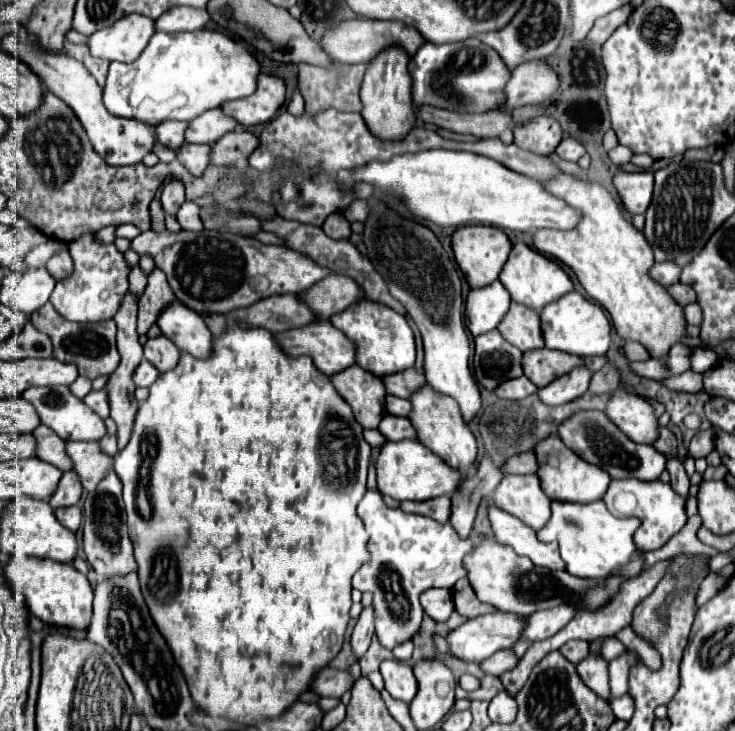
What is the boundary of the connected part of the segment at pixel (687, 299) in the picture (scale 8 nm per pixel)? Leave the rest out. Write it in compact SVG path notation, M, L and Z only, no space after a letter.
M673 284L673 286L669 286L667 290L669 290L669 294L677 300L677 304L681 304L681 306L693 304L693 302L697 300L695 290L693 290L691 286L687 286L687 284Z

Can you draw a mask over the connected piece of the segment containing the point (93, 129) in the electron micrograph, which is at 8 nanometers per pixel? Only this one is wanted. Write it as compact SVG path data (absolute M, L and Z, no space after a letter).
M7 34L1 40L1 50L9 52L11 56L19 58L21 62L27 62L27 66L31 66L31 70L35 70L35 74L39 74L39 80L43 82L43 86L75 110L95 152L101 158L105 158L107 164L115 164L115 166L137 164L153 150L155 140L157 140L155 128L149 124L143 124L139 120L111 114L103 106L103 100L101 100L103 90L99 88L95 78L91 78L91 74L87 74L85 66L81 62L77 62L75 58L71 58L65 50L63 50L63 54L51 54L51 50L39 50L39 42L35 42L35 38L29 36L27 42L21 42L17 34Z

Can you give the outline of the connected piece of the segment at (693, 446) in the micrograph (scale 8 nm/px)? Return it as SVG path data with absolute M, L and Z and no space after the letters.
M707 430L707 432L697 432L689 444L687 456L685 458L705 458L715 446L715 430Z

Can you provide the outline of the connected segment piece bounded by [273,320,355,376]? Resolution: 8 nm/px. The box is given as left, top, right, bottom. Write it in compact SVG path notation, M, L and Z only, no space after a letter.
M315 320L303 328L295 328L295 330L287 330L283 334L273 334L273 338L277 340L277 344L281 346L281 350L291 356L291 358L297 358L297 356L309 356L315 364L315 368L319 368L319 372L331 376L331 374L337 374L341 370L345 370L347 366L355 364L355 346L353 342L341 332L337 330L329 320Z

